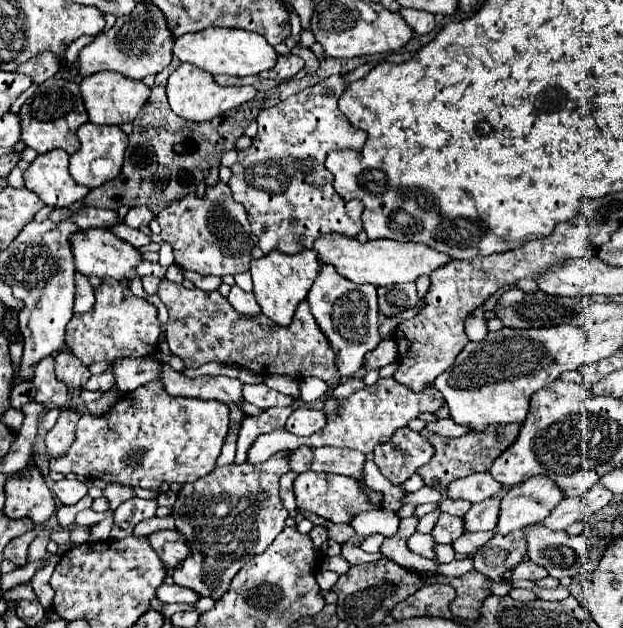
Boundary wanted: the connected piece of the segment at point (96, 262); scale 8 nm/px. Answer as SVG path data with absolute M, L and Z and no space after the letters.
M86 229L86 231L76 231L70 235L70 249L74 255L74 265L80 273L84 275L96 275L100 279L132 279L134 275L158 275L160 279L166 273L166 267L162 267L160 263L150 263L150 261L142 261L142 255L126 241L122 241L120 237L116 237L112 231L108 229Z

